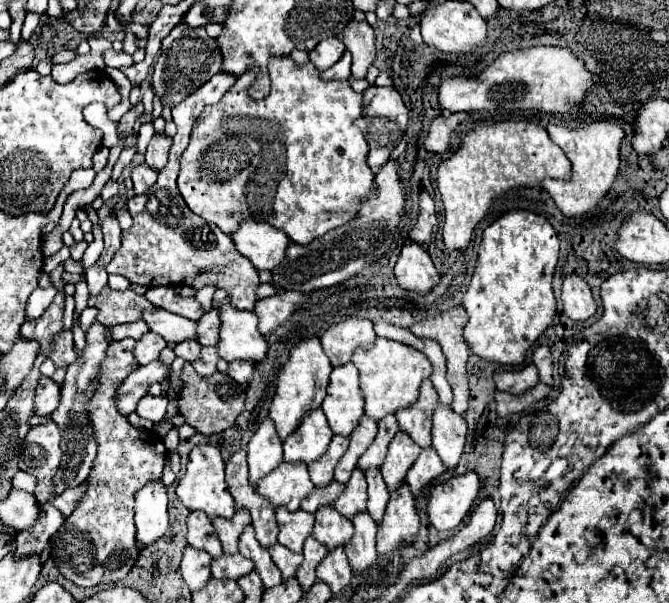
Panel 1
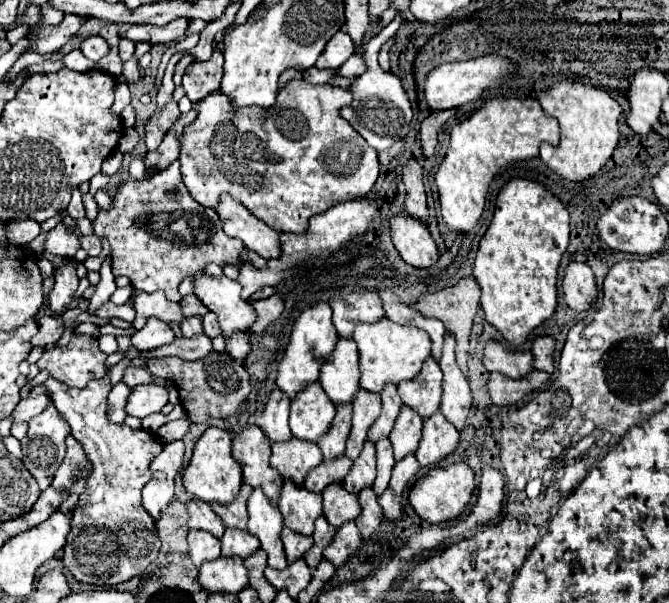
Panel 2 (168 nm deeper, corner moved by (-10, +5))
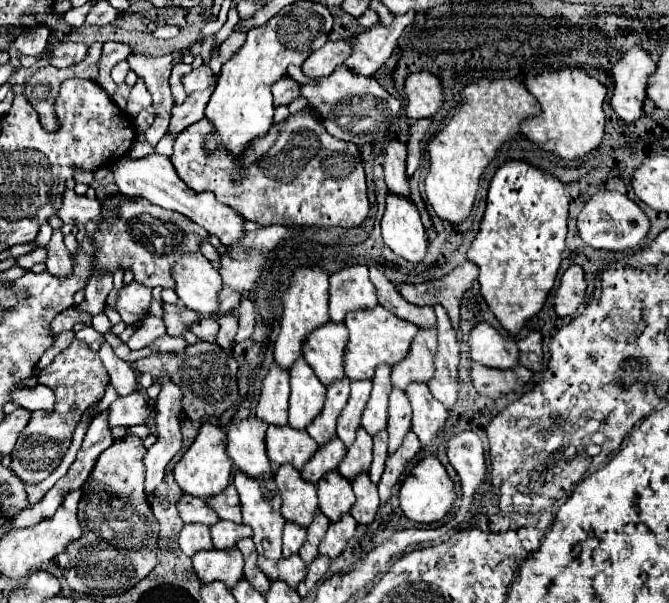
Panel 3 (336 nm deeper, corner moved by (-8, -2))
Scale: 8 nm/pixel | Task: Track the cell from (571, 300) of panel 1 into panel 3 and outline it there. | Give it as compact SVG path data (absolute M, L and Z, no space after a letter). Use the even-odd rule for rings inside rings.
M573 264L561 276L561 286L555 292L555 310L559 316L573 316L579 312L587 296L585 272L581 266Z

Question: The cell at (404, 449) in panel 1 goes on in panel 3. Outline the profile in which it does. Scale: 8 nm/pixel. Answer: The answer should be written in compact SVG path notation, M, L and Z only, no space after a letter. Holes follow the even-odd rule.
M393 388L389 396L389 418L387 418L389 454L393 454L401 446L405 434L411 430L411 418L413 412L409 410L409 400L405 398L405 392Z

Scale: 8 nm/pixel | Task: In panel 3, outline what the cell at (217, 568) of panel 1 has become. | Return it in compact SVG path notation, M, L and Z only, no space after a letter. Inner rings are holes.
M219 520L217 524L211 526L213 546L215 546L217 550L229 550L229 548L233 548L241 538L249 538L251 534L253 534L253 530L249 530L249 526L235 524L235 522Z

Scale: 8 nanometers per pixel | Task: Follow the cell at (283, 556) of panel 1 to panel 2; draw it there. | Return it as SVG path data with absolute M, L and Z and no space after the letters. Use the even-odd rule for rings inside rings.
M283 527L281 539L283 539L283 545L285 545L285 553L287 553L287 561L289 563L293 563L299 557L303 557L303 553L313 545L313 537L295 533L295 531L287 529L287 527Z

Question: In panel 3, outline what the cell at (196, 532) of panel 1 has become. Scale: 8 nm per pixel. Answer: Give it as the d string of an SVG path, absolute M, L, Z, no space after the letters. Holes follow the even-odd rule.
M191 494L181 496L181 500L177 502L177 510L185 524L213 526L215 522L219 522L217 514L213 514L213 510L207 506L207 502L203 498L193 498Z

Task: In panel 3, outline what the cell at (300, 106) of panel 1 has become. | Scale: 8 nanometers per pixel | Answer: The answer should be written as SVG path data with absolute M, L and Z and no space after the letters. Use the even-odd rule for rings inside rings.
M309 106L301 108L281 124L271 126L265 138L257 138L257 142L245 150L245 158L241 158L241 166L245 166L245 178L241 178L241 182L233 182L233 178L237 178L237 162L233 162L229 154L221 154L221 150L209 154L209 150L205 150L205 138L209 138L209 134L213 134L213 124L207 118L185 128L175 140L171 162L189 188L195 192L215 192L217 200L237 210L243 220L255 222L257 226L359 226L367 218L367 178L359 146L333 138L317 118L317 110L309 110Z

